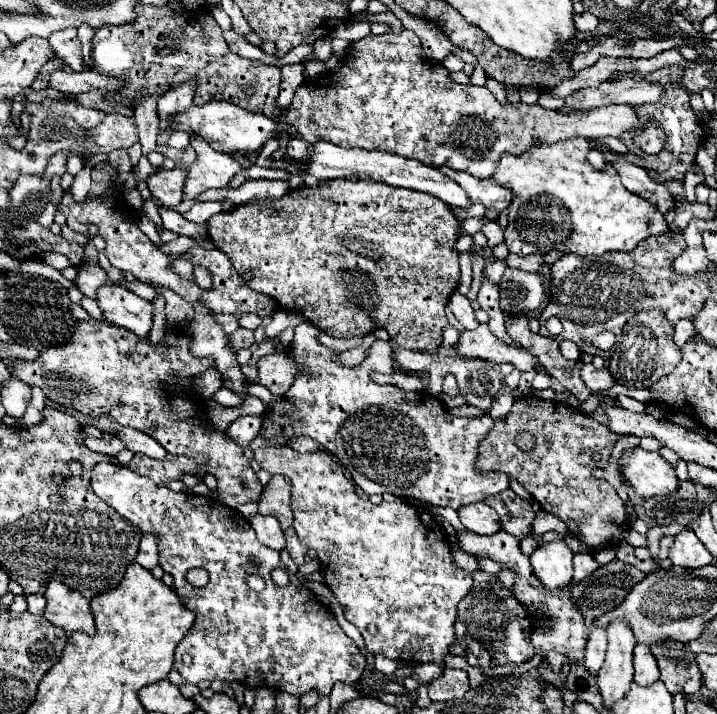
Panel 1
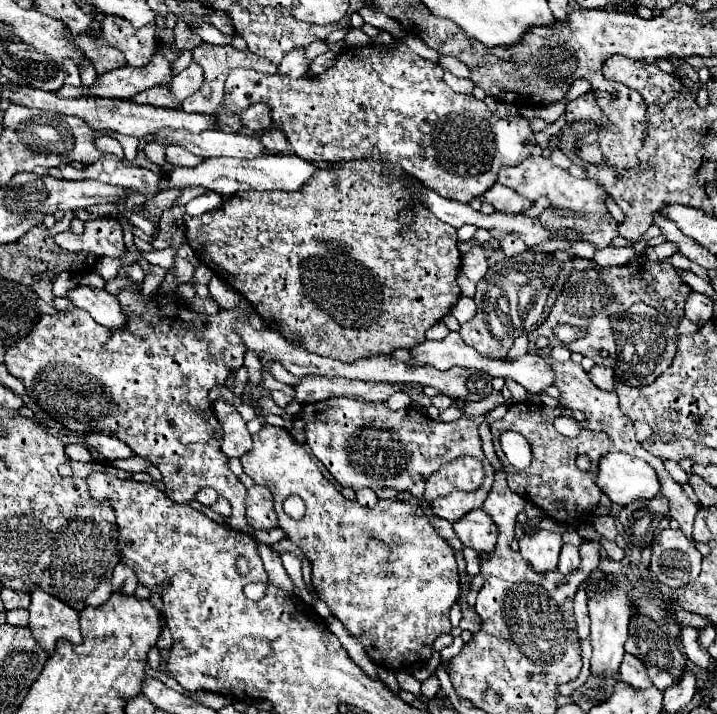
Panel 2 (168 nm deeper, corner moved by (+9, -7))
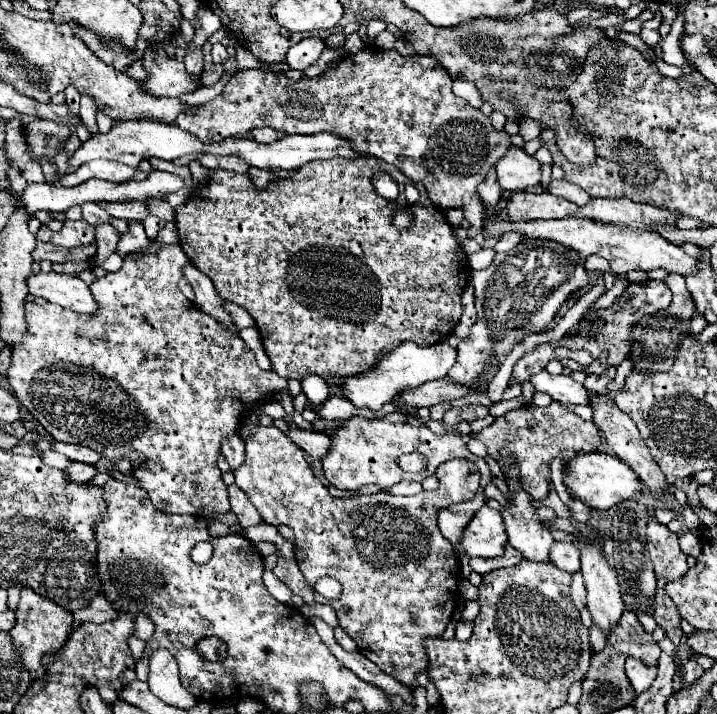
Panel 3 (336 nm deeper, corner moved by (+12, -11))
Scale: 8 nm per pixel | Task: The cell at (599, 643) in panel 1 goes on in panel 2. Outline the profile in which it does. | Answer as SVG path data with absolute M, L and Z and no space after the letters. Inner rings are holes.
M581 586L579 592L575 594L575 618L577 618L577 634L579 642L583 642L589 636L589 614L587 614L587 594L585 588Z

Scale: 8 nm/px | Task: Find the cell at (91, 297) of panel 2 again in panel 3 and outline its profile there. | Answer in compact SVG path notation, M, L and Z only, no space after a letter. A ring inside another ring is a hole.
M32 272L32 276L28 276L28 294L42 296L44 300L60 304L62 308L78 314L94 314L98 310L98 304L94 302L88 286L76 276Z

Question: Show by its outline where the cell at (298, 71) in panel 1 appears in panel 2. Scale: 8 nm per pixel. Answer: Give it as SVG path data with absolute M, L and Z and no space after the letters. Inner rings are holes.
M293 50L293 52L289 52L289 54L283 58L281 66L279 66L279 74L281 74L281 76L289 76L289 78L305 76L307 70L309 70L309 62L307 62L303 50Z

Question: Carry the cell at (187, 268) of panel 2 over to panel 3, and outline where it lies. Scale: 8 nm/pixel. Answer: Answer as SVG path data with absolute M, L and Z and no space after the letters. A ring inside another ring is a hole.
M162 246L156 254L148 252L148 248L132 252L124 258L124 264L116 272L108 272L102 278L96 278L90 284L90 292L100 304L100 312L92 316L76 314L70 310L64 310L56 304L26 304L26 322L28 322L28 332L24 336L24 342L12 350L12 366L8 370L8 382L16 394L16 398L26 406L26 410L42 424L42 428L56 440L56 442L68 442L68 444L84 444L96 452L104 452L104 458L108 460L118 460L126 458L132 462L132 476L138 480L138 486L148 492L152 504L166 514L198 514L198 510L204 510L202 514L206 520L216 520L216 514L226 514L230 510L228 502L228 492L226 484L222 482L220 470L216 466L216 458L220 452L220 444L224 436L230 436L232 432L238 430L238 422L242 416L248 414L248 402L250 410L258 406L258 402L270 400L276 392L288 390L288 380L280 378L276 372L266 372L256 364L254 352L246 346L246 342L240 338L238 332L228 332L228 328L220 328L220 322L208 316L206 312L200 312L192 302L184 298L184 294L178 290L178 280L182 278L182 268L188 262L186 254L182 252L180 246Z

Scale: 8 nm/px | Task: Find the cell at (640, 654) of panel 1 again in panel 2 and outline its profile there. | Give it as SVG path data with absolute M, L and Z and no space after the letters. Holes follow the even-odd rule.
M625 654L625 658L623 658L619 680L627 682L633 688L649 688L651 686L651 678L647 676L645 666L641 664L641 660L637 660L631 654Z

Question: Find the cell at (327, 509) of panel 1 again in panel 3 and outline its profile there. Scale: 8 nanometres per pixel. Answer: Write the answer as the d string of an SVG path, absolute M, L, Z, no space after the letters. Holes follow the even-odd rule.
M260 426L256 430L256 434L246 442L246 460L244 464L234 472L236 476L236 486L240 486L248 496L250 496L250 502L258 508L258 512L262 514L262 518L268 522L268 524L274 524L274 526L280 526L280 524L288 524L292 530L294 530L294 552L296 552L296 562L298 562L298 568L300 572L304 574L306 582L310 586L314 586L314 582L322 576L330 576L330 578L336 578L340 584L342 584L342 596L338 600L326 600L322 598L320 594L314 592L314 600L316 602L326 602L328 606L332 606L336 610L336 616L338 616L338 624L348 632L348 636L358 644L358 650L368 658L372 660L382 672L386 672L388 676L396 678L398 682L402 682L404 686L408 686L410 690L418 688L418 682L416 682L416 674L418 672L424 672L426 666L428 666L428 656L424 654L424 646L422 642L428 638L428 636L442 636L444 630L446 630L446 624L450 622L452 618L452 612L456 608L456 590L458 590L458 578L460 578L460 568L458 568L458 558L456 558L456 552L452 548L452 544L440 534L438 530L438 512L450 504L458 504L458 502L466 502L466 500L472 500L472 496L476 494L478 490L478 482L480 482L480 474L478 474L478 468L474 462L470 460L448 460L444 464L438 466L436 470L436 476L440 480L440 488L434 490L434 492L426 492L422 490L420 494L416 496L394 496L394 494L388 494L388 492L378 492L378 494L372 494L372 496L352 496L352 498L334 498L330 496L328 488L312 474L312 468L310 464L306 462L306 456L304 452L282 432L278 430L276 426Z

